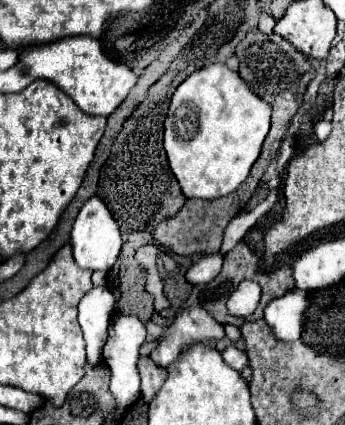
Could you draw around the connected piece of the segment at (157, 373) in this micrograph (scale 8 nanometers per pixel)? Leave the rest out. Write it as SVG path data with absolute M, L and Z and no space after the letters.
M142 358L142 362L138 364L138 370L142 376L142 398L144 398L144 402L150 402L154 392L166 380L166 368L156 366L150 358Z

